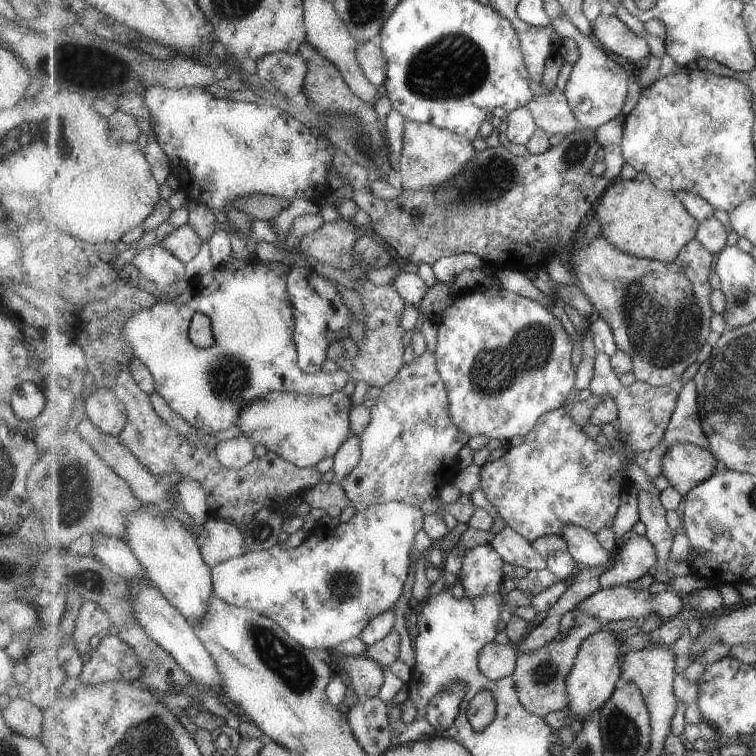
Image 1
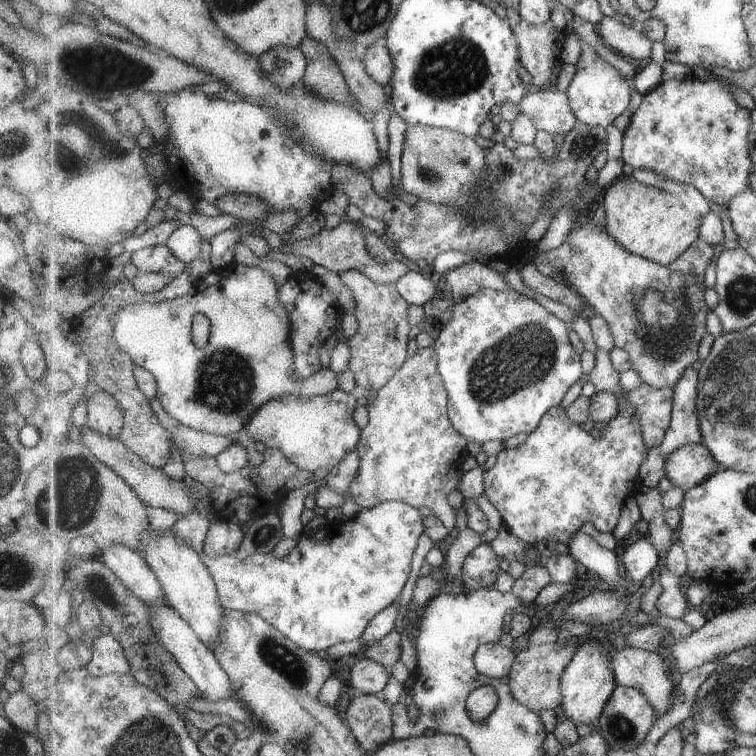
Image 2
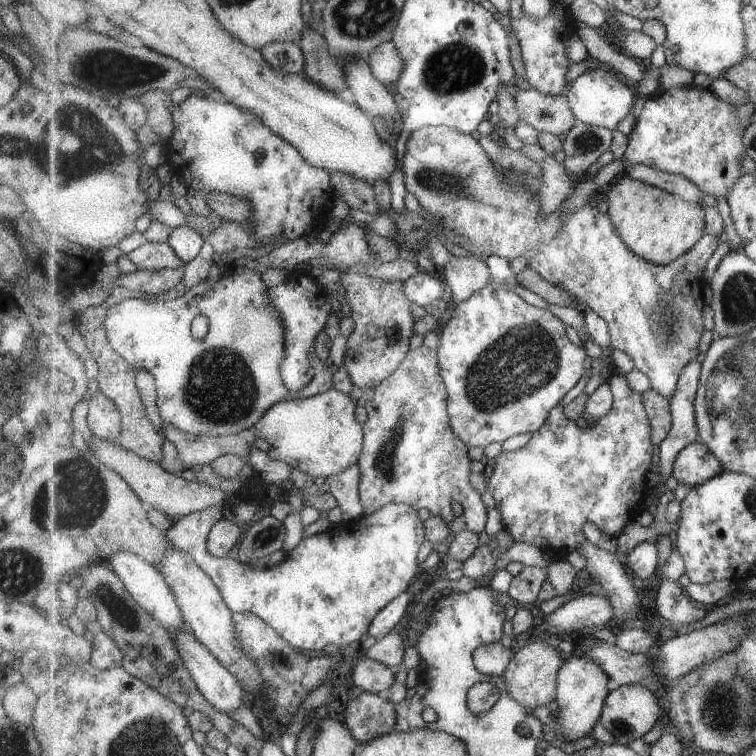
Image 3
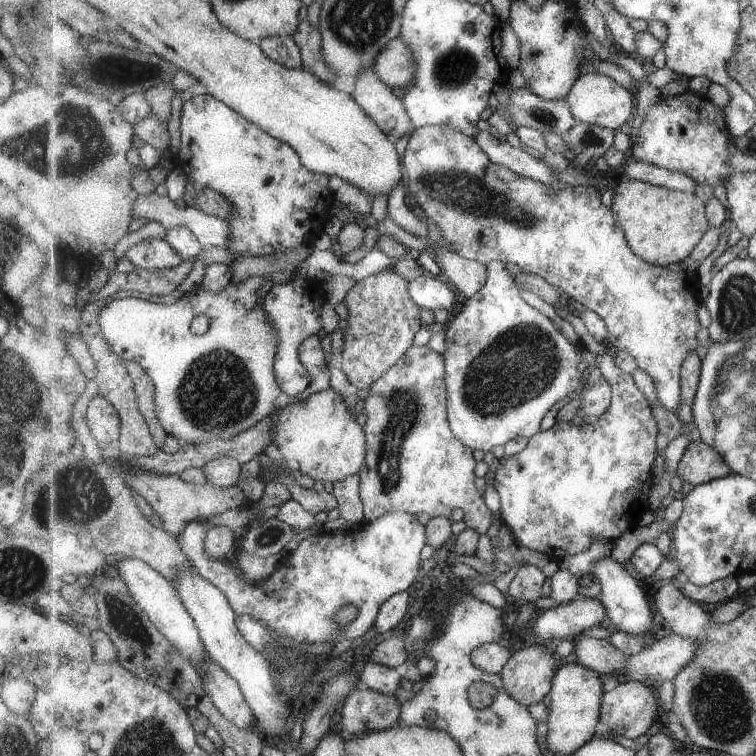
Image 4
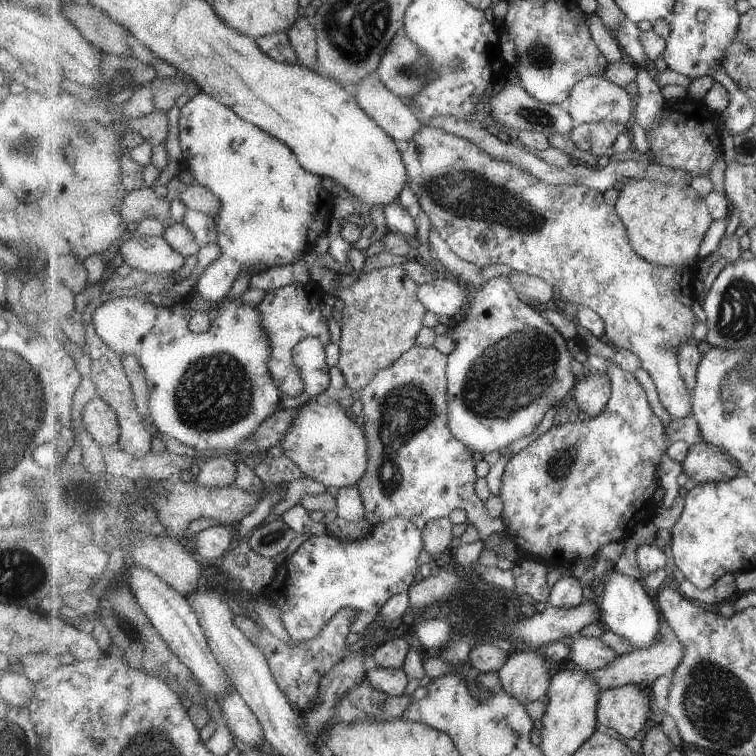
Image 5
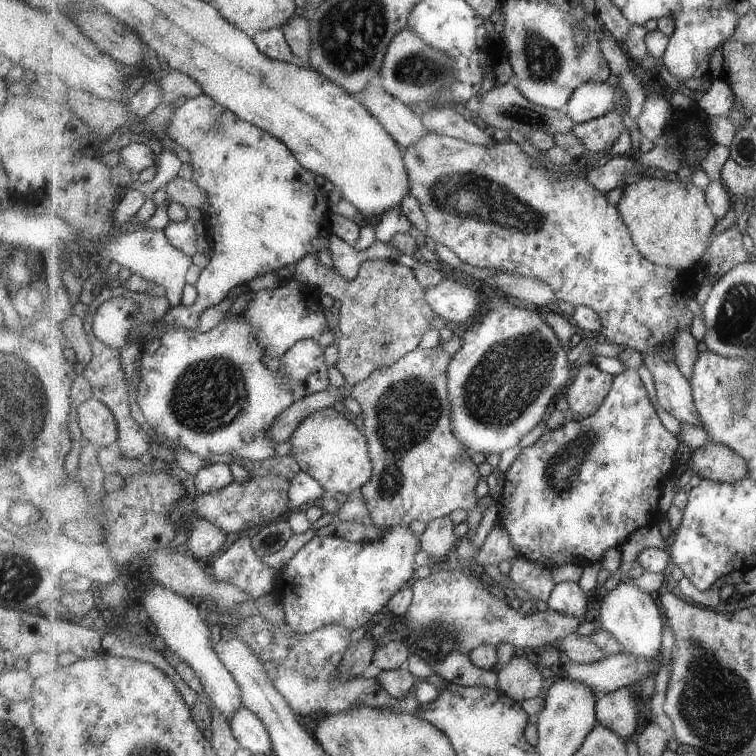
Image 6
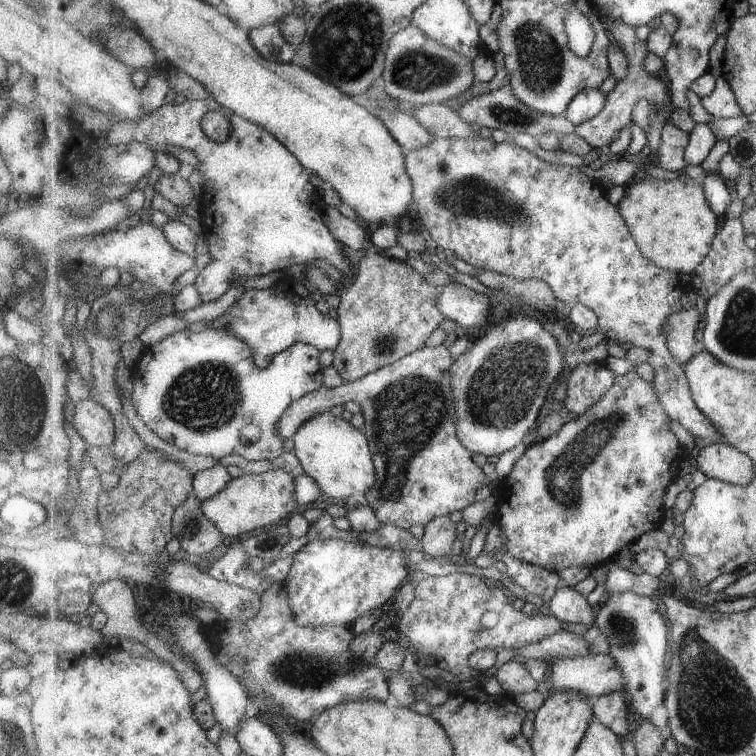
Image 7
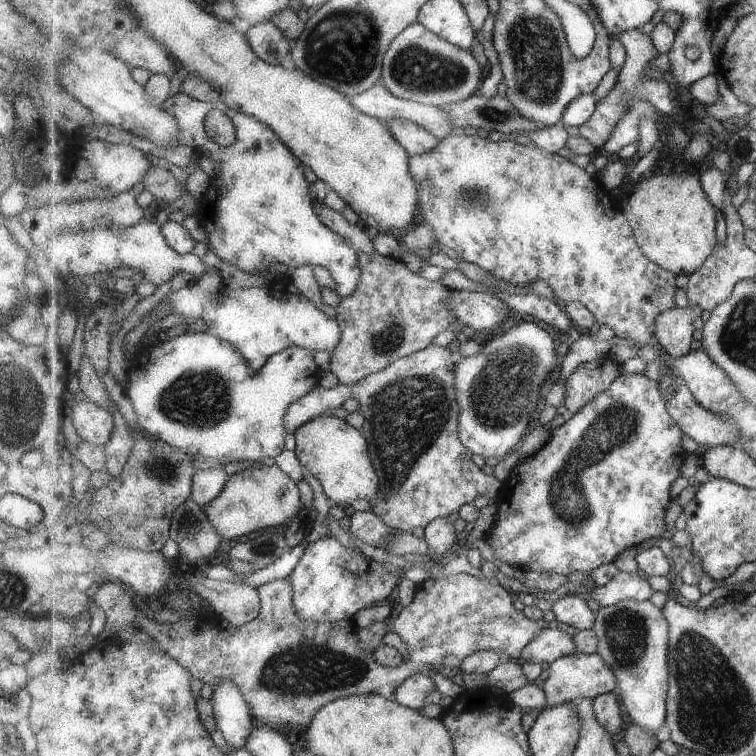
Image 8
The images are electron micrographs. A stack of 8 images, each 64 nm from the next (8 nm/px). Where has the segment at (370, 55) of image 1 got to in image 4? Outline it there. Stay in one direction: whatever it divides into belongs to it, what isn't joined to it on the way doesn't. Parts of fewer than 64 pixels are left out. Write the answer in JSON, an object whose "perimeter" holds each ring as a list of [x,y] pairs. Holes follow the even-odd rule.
{"perimeter":[[[401,37],[390,40],[373,64],[373,70],[382,81],[396,92],[409,88],[417,76],[417,59],[413,50]]]}

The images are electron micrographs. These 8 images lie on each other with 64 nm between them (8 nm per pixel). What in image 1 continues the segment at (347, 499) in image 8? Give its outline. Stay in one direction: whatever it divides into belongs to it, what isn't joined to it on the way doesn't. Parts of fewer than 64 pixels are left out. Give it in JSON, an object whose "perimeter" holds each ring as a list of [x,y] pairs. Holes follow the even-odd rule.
{"perimeter":[[[342,391],[325,396],[269,392],[241,412],[237,427],[245,436],[279,454],[283,460],[296,464],[299,468],[313,468],[325,458],[334,458],[343,444],[351,440],[353,407],[353,398]]]}

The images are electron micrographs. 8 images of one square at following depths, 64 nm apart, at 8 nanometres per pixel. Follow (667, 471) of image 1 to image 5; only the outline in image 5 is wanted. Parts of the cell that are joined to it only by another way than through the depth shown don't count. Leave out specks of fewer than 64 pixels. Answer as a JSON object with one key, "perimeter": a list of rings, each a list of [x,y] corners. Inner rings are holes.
{"perimeter":[[[706,440],[690,446],[687,458],[681,465],[684,474],[692,478],[696,484],[731,480],[742,474],[737,460],[733,460],[728,453]]]}

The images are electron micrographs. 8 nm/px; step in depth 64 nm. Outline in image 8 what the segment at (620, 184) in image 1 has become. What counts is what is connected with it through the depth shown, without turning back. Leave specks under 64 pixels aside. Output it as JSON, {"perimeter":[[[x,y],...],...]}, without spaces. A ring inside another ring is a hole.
{"perimeter":[[[681,168],[673,170],[671,174],[651,175],[641,180],[629,196],[623,196],[621,205],[625,218],[632,224],[636,242],[640,244],[645,256],[661,265],[661,268],[676,273],[676,276],[697,272],[717,246],[717,221],[720,220],[721,212],[709,200],[696,171],[687,172]]]}

